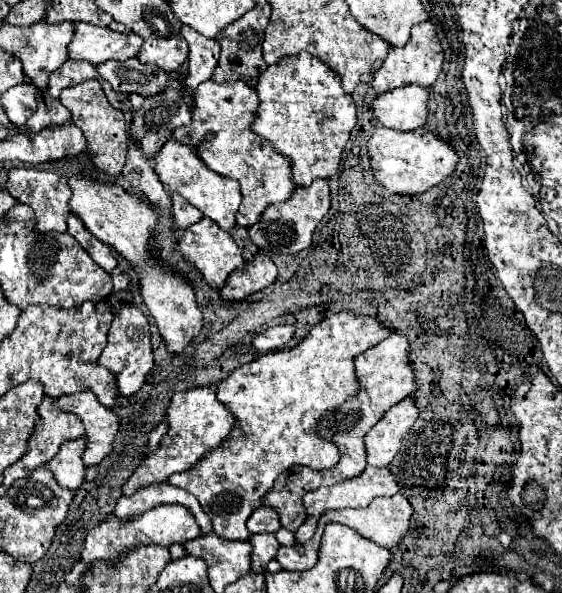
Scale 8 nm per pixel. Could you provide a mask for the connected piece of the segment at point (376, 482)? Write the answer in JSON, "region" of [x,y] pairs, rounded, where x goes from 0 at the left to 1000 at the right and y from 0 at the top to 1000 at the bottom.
{"region":[[[653,788],[642,801],[635,801],[635,808],[621,808],[621,811],[607,811],[607,818],[589,818],[589,821],[568,821],[560,828],[550,828],[543,831],[539,838],[539,848],[543,848],[543,858],[546,858],[546,875],[543,882],[525,895],[528,902],[528,916],[543,916],[557,906],[560,892],[564,892],[564,879],[568,879],[568,868],[575,862],[585,862],[585,858],[614,858],[614,855],[653,855],[660,848],[660,841],[667,838],[678,838],[678,835],[703,835],[710,828],[706,821],[706,811],[699,804],[699,798],[692,791],[671,791],[671,788]]]}

